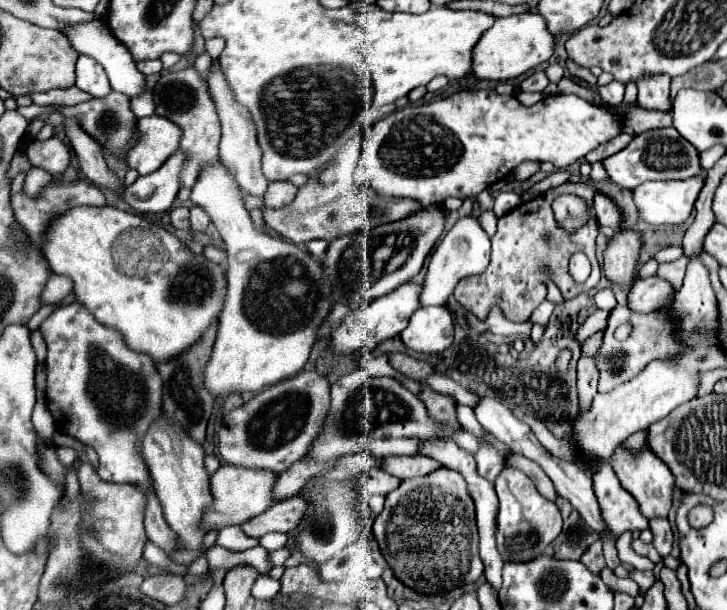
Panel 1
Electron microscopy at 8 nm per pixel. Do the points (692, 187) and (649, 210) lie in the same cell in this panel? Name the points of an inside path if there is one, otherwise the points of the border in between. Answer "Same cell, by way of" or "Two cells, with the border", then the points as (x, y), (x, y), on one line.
Same cell, by way of (681, 189)

